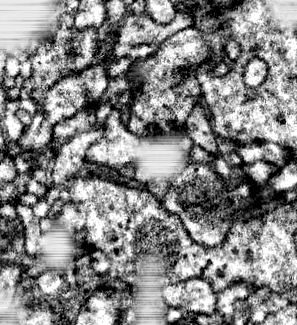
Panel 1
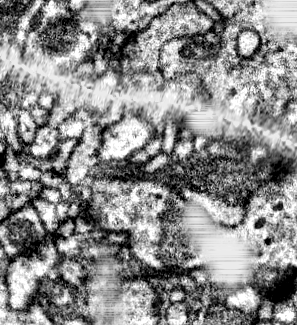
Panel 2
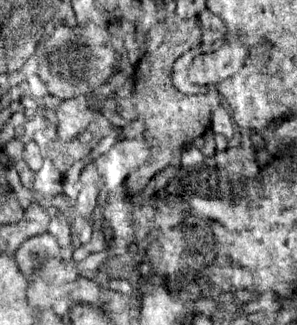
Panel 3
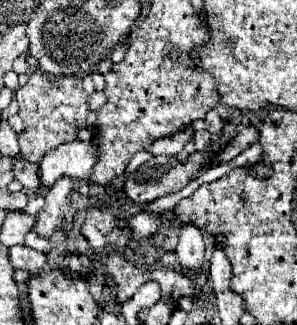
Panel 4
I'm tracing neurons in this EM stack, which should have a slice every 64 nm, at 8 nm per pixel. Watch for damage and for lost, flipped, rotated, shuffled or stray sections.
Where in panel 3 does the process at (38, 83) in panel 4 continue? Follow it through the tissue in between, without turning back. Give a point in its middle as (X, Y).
(65, 155)

